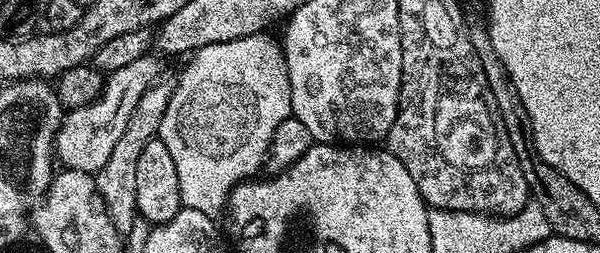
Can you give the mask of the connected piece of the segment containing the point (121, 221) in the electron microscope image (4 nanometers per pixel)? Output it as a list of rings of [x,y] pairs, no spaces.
[[[158,80],[146,88],[139,99],[139,104],[135,104],[135,112],[131,112],[131,120],[127,120],[127,128],[123,128],[123,136],[119,136],[107,164],[103,164],[103,168],[99,168],[96,172],[97,191],[107,208],[107,216],[111,216],[117,229],[122,232],[128,230],[129,225],[139,217],[135,204],[135,160],[139,160],[139,155],[143,152],[147,140],[158,137],[163,112],[167,112],[167,104],[173,95],[173,87],[172,81]]]

